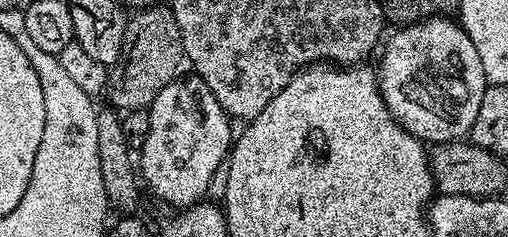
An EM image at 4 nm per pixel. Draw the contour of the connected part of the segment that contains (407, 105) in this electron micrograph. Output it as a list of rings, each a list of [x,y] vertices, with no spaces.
[[[445,16],[427,18],[411,26],[394,29],[388,35],[381,54],[379,85],[385,107],[404,130],[411,132],[426,144],[456,142],[464,139],[475,124],[479,104],[483,104],[483,92],[487,85],[487,71],[479,64],[479,52],[471,44],[471,36],[456,21]]]

